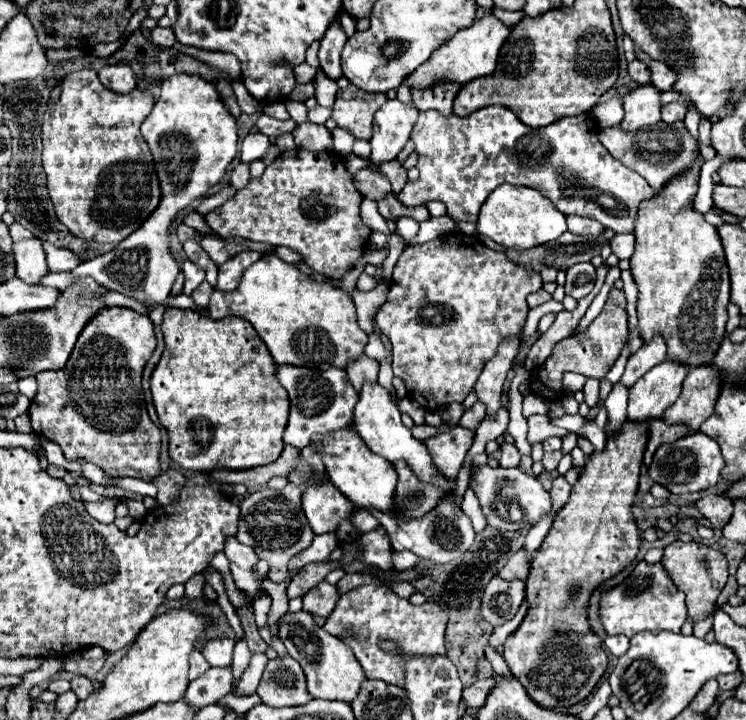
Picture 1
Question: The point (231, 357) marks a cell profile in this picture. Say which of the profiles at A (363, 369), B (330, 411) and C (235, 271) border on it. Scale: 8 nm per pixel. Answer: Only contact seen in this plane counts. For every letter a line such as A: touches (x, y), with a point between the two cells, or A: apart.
A: apart
B: touches (288, 399)
C: apart

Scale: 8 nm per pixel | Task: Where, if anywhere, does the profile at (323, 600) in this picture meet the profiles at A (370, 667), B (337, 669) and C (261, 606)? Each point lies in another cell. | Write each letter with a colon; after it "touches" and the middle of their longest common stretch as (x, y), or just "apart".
A: touches (335, 606)
B: touches (308, 612)
C: apart

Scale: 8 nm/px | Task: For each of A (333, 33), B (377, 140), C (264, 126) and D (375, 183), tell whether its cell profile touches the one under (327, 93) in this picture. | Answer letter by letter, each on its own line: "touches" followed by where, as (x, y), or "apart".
A: touches (327, 76)
B: apart
C: apart
D: apart

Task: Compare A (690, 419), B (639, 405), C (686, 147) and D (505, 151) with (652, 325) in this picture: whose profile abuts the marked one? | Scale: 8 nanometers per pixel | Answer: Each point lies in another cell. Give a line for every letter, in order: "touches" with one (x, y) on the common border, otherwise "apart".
A: touches (700, 366)
B: touches (679, 363)
C: touches (677, 174)
D: touches (638, 210)

